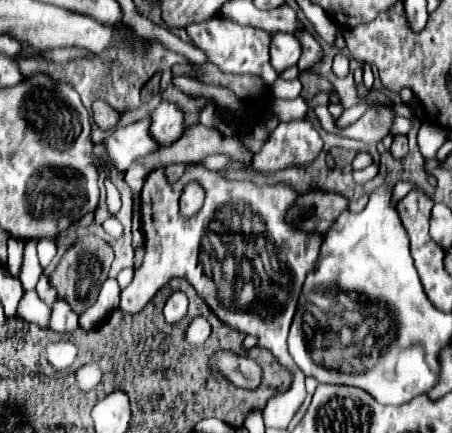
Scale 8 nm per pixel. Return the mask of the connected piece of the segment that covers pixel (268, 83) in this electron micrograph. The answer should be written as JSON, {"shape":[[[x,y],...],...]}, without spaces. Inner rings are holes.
{"shape":[[[214,17],[210,21],[202,21],[202,23],[192,23],[186,27],[186,33],[192,40],[194,46],[206,53],[208,61],[218,65],[220,71],[224,73],[248,73],[248,75],[256,75],[264,81],[266,89],[272,89],[272,85],[276,83],[276,71],[270,65],[270,33],[256,29],[256,27],[244,27],[238,25],[234,21],[228,19],[220,19]]]}

